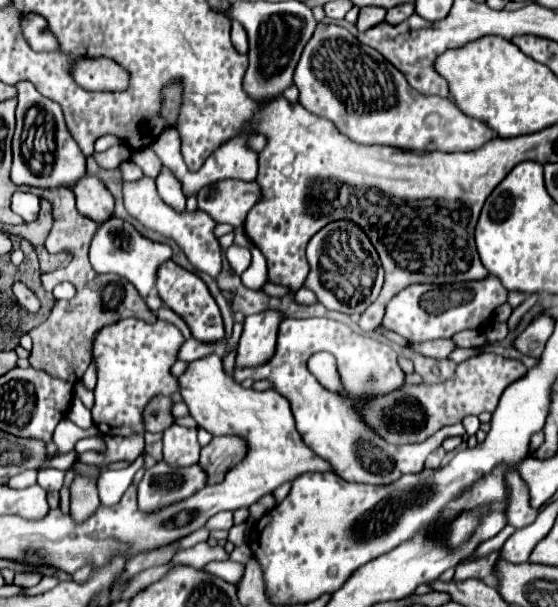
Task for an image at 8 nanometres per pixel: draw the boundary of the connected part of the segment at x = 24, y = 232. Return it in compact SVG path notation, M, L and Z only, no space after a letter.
M40 200L40 214L38 220L30 222L30 224L22 224L18 226L18 232L22 238L26 238L34 250L38 252L40 258L40 266L44 272L48 272L48 260L52 260L52 256L48 256L46 248L44 248L44 238L48 236L48 230L52 228L52 206L48 200Z

